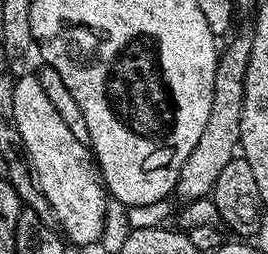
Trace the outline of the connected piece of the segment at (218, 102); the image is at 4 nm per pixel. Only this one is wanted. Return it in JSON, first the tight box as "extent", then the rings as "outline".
{"extent":[176,31,252,201],"outline":[[[248,31],[237,35],[219,55],[218,65],[214,72],[214,92],[213,101],[209,110],[208,121],[201,130],[201,135],[197,138],[197,143],[193,146],[192,153],[185,158],[185,163],[181,166],[181,173],[178,175],[176,184],[176,195],[180,196],[180,201],[201,200],[210,195],[217,182],[224,166],[238,151],[241,132],[241,110],[244,104],[244,80],[245,71],[248,69],[249,54],[252,53],[252,38]]]}

